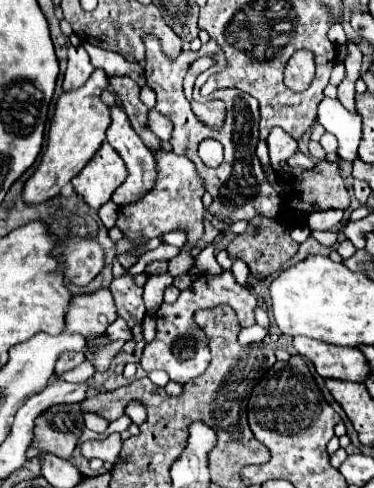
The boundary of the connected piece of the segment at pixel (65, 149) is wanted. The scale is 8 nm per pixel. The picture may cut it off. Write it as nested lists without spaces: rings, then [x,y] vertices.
[[[96,69],[82,89],[68,91],[58,97],[54,115],[50,119],[46,151],[34,175],[24,183],[24,189],[22,189],[24,203],[38,205],[56,197],[60,193],[60,187],[64,187],[74,175],[78,175],[80,169],[90,161],[90,157],[100,149],[102,141],[106,139],[104,135],[106,125],[110,125],[110,111],[100,101],[100,93],[106,89],[106,85],[108,85],[106,73],[102,69]]]

